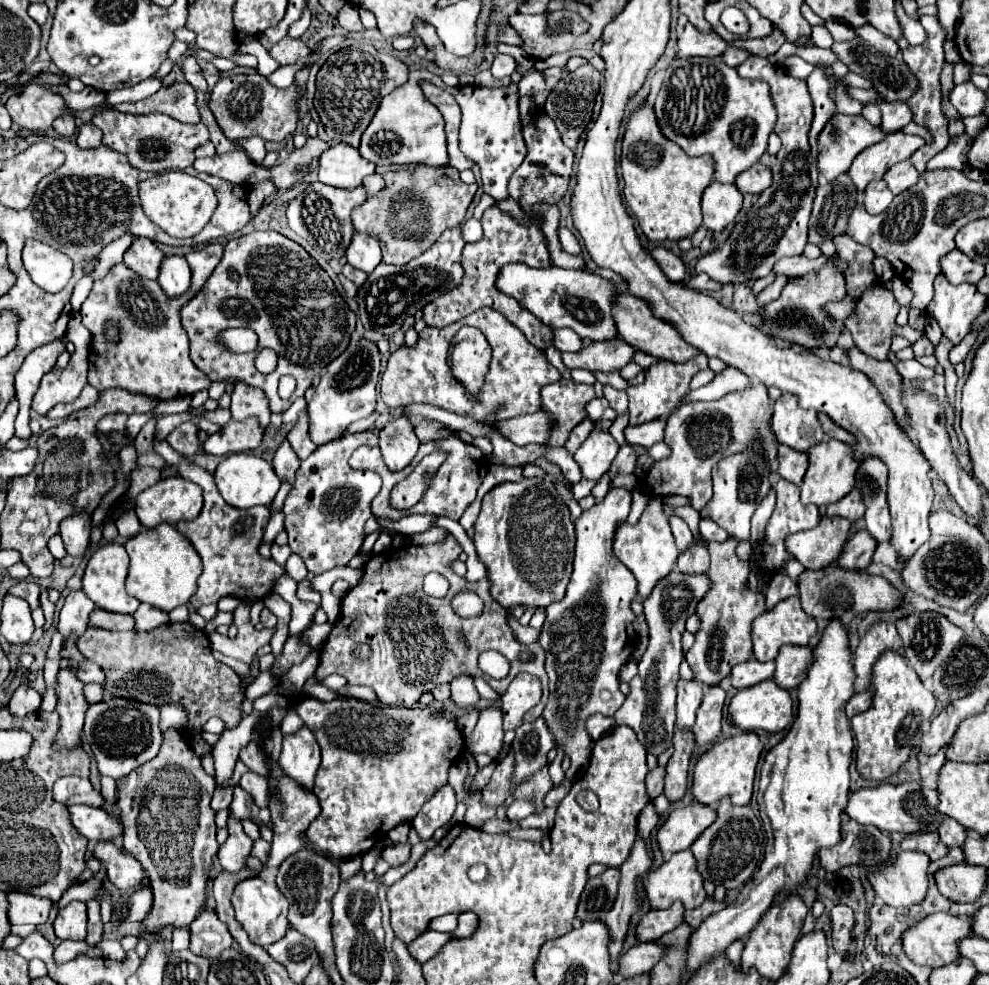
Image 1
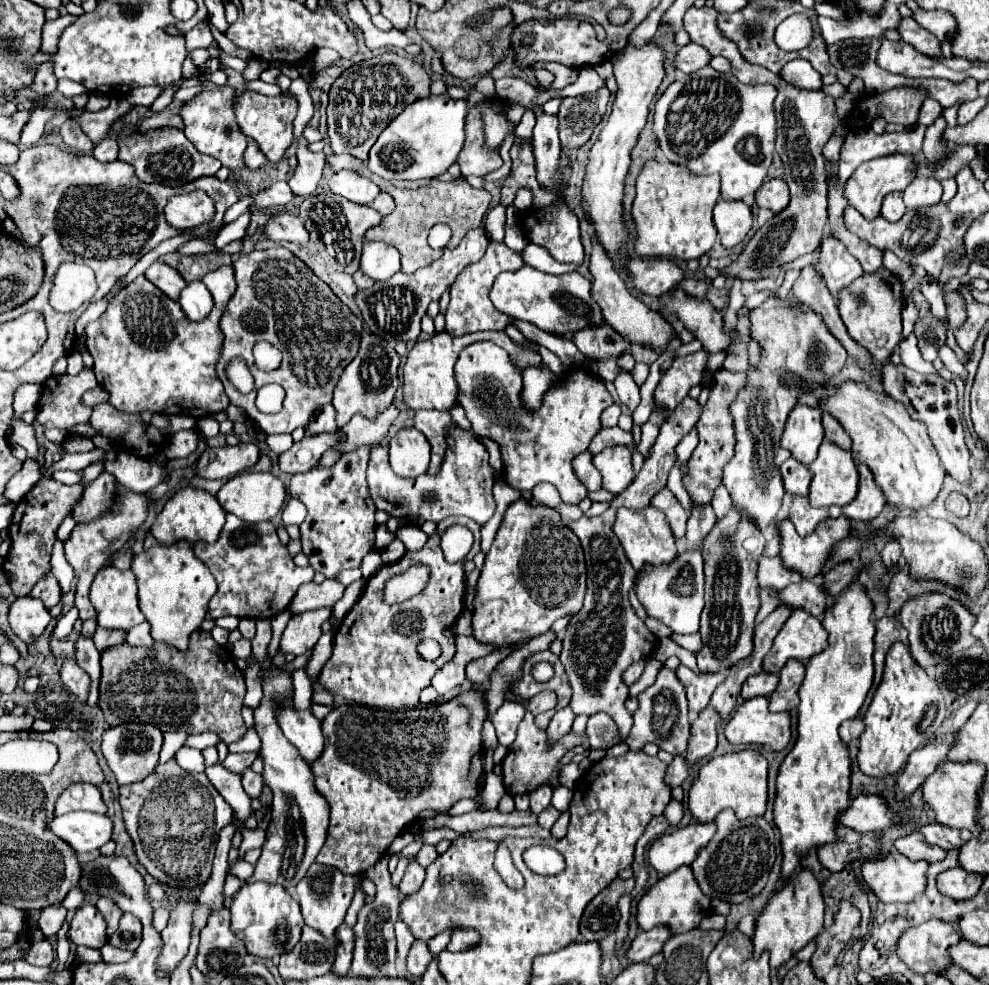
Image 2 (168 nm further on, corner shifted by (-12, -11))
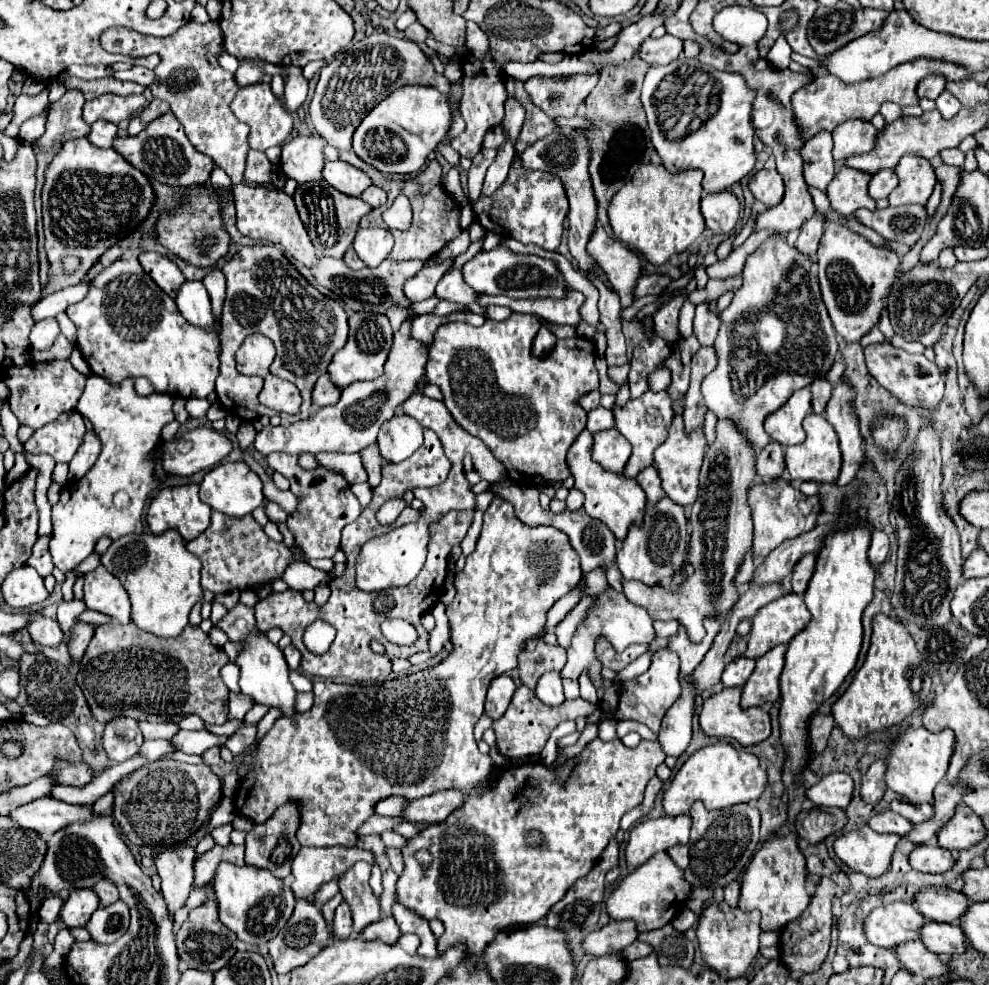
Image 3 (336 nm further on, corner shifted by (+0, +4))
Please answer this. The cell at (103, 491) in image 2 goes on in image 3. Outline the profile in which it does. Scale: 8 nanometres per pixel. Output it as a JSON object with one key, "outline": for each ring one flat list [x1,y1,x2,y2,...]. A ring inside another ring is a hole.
{"outline":[[86,432,84,436,84,442,82,446,78,448,76,456,72,458,70,462,70,474,68,474,68,482,72,480,80,480,88,474,88,470,92,468,92,464,96,462,96,456,98,456,98,440,96,440,96,434,94,432]]}

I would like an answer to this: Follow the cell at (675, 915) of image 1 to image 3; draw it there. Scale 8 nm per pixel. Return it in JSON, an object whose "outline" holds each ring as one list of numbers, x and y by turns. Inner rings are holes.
{"outline":[[610,920,606,926,586,936,584,950,592,956,622,952,636,938,638,938,638,930,636,924,632,924,632,920,622,920,622,922]]}

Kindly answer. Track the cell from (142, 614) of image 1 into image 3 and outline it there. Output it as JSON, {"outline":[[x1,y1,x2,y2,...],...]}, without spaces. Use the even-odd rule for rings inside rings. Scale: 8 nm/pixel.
{"outline":[[88,610,84,612,84,616,80,616,80,622,88,622,88,624,94,624,94,626,100,626,100,624,108,624,112,618,100,614,100,612,94,612,94,610]]}

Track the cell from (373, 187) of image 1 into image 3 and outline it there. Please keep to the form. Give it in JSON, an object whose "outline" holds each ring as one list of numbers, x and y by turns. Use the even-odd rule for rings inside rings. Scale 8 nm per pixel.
{"outline":[[368,186,360,198,364,202,368,202,372,208,378,208,378,206,382,206,386,202,386,192,382,188,378,188,378,186]]}

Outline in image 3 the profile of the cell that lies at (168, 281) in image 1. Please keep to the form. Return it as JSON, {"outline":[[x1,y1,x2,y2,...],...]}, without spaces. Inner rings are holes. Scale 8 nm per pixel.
{"outline":[[186,280,178,294,176,294,176,306,180,310,180,314,196,326,206,326,208,330,214,330,214,316,210,310,210,298,208,292,204,288,204,284,200,280]]}

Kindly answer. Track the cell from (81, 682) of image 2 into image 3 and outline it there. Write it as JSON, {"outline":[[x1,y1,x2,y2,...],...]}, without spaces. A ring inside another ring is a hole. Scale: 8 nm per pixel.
{"outline":[[38,612,32,614,30,624,28,624,28,632,32,636,32,640,40,646,50,646,56,648,64,642,64,636,60,632,60,626,56,624,56,620,52,618,44,618]]}

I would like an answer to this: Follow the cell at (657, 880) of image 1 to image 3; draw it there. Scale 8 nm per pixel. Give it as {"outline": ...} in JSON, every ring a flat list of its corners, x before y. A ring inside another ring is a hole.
{"outline":[[658,852,652,856,652,860,636,868,618,884,614,894,608,898,606,908,612,920,634,920,638,932,648,932,662,928,666,922,672,922,676,912,668,912,668,910,672,906,682,908,690,896,690,890,692,886,686,882,684,872,680,872,674,860,666,852]]}

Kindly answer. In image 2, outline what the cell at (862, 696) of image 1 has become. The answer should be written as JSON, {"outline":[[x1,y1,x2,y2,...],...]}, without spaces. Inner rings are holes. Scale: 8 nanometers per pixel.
{"outline":[[850,719,850,721,844,721,844,723,840,725,840,739,842,739,842,743,850,743,852,739,858,739,862,731,864,731,862,719]]}

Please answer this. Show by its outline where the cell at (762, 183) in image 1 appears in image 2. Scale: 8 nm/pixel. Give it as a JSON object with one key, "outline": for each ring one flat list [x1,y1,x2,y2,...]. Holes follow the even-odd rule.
{"outline":[[782,179,766,181,760,187,760,191,756,191,756,203,758,203,758,207,768,207,774,213,784,211,784,207,788,207,788,203,790,203,788,185]]}

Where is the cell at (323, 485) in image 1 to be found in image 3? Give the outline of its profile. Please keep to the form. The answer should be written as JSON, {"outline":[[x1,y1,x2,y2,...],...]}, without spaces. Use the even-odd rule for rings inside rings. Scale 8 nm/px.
{"outline":[[274,452,268,456,270,468,280,472,290,482,290,492,298,498,298,508,288,514,288,530,292,532,296,544,304,550,308,558,332,558,340,550,340,532,346,524,354,522,362,506,350,490,350,482,340,472,332,472,324,466,314,470,304,470,298,464,298,456]]}

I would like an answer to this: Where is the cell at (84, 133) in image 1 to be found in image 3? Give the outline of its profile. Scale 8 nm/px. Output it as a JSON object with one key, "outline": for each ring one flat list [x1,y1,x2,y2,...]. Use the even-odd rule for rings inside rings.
{"outline":[[98,120,98,122,94,122,90,128,92,128,92,130,90,130,90,134,88,134,86,138,88,138,94,146,98,146,98,148,108,148,108,146,112,146,112,140,114,140,114,136,116,136,116,132,118,132,118,126,116,126,116,124]]}

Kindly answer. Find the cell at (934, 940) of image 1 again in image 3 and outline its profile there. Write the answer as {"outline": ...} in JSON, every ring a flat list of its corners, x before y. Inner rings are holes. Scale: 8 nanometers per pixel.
{"outline":[[896,902,884,908,876,908,866,918,866,936,874,946,896,948,908,940,920,938,920,928,926,918,914,908,914,904]]}

